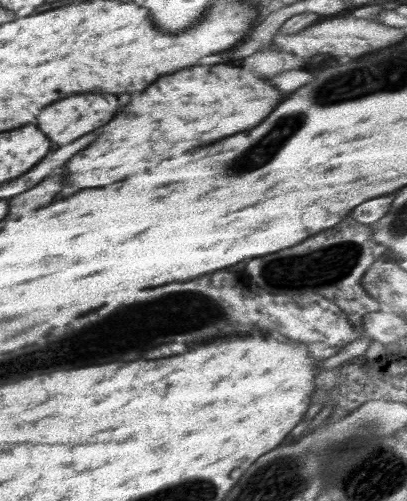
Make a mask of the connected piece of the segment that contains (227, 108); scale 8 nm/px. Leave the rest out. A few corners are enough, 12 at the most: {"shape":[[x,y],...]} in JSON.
{"shape":[[247,67],[163,75],[65,165],[89,189],[259,125]]}

